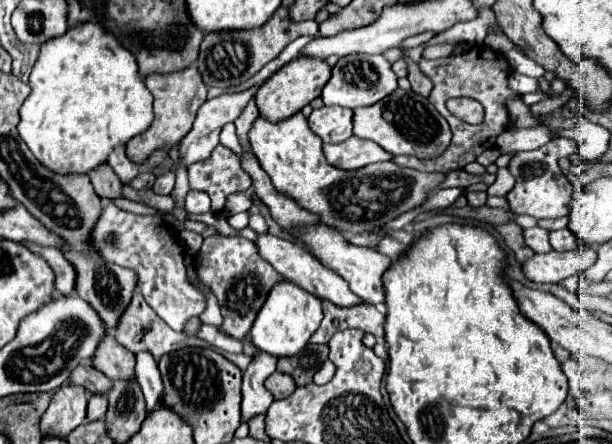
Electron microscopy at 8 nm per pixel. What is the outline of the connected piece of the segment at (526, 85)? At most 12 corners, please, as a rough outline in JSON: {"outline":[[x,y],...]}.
{"outline":[[512,72],[509,88],[522,95],[540,91],[536,79]]}

